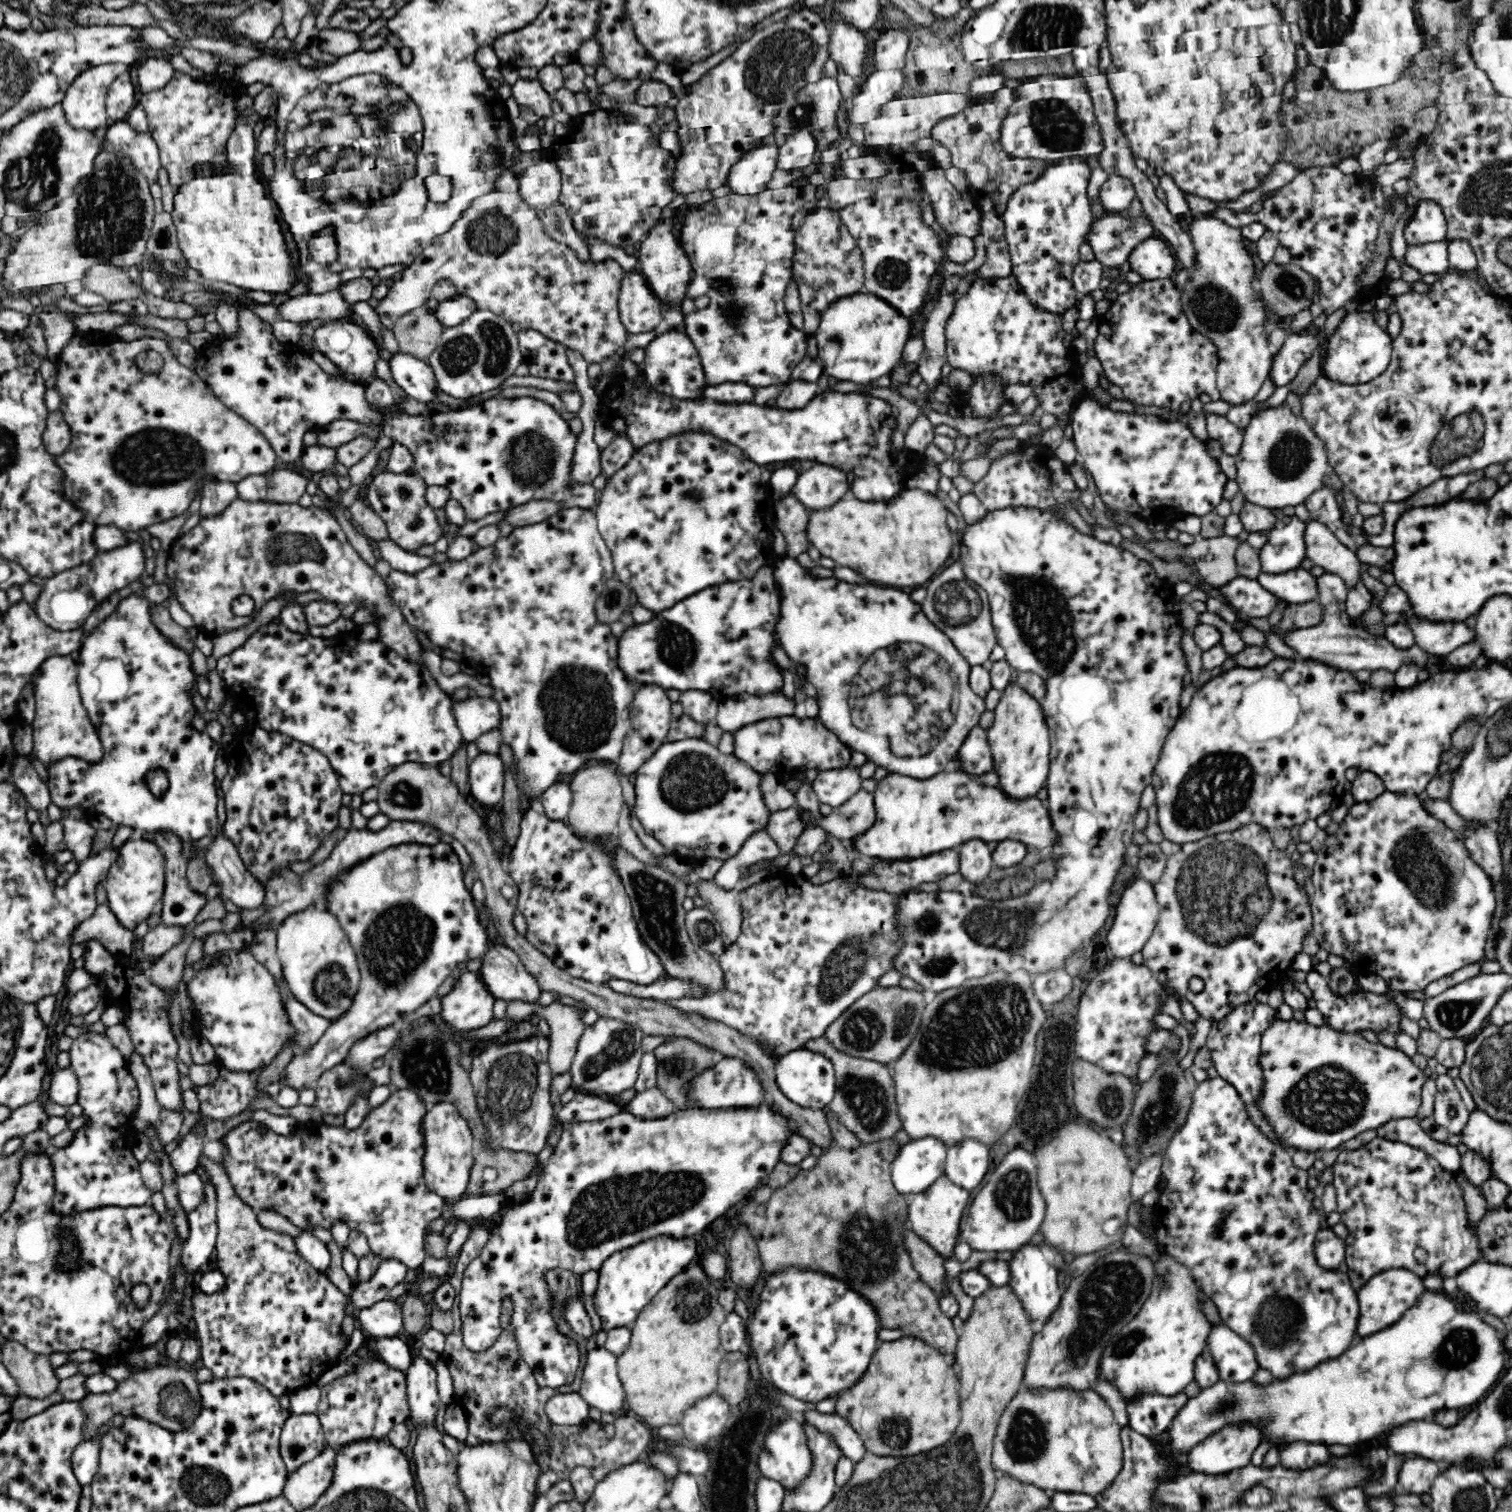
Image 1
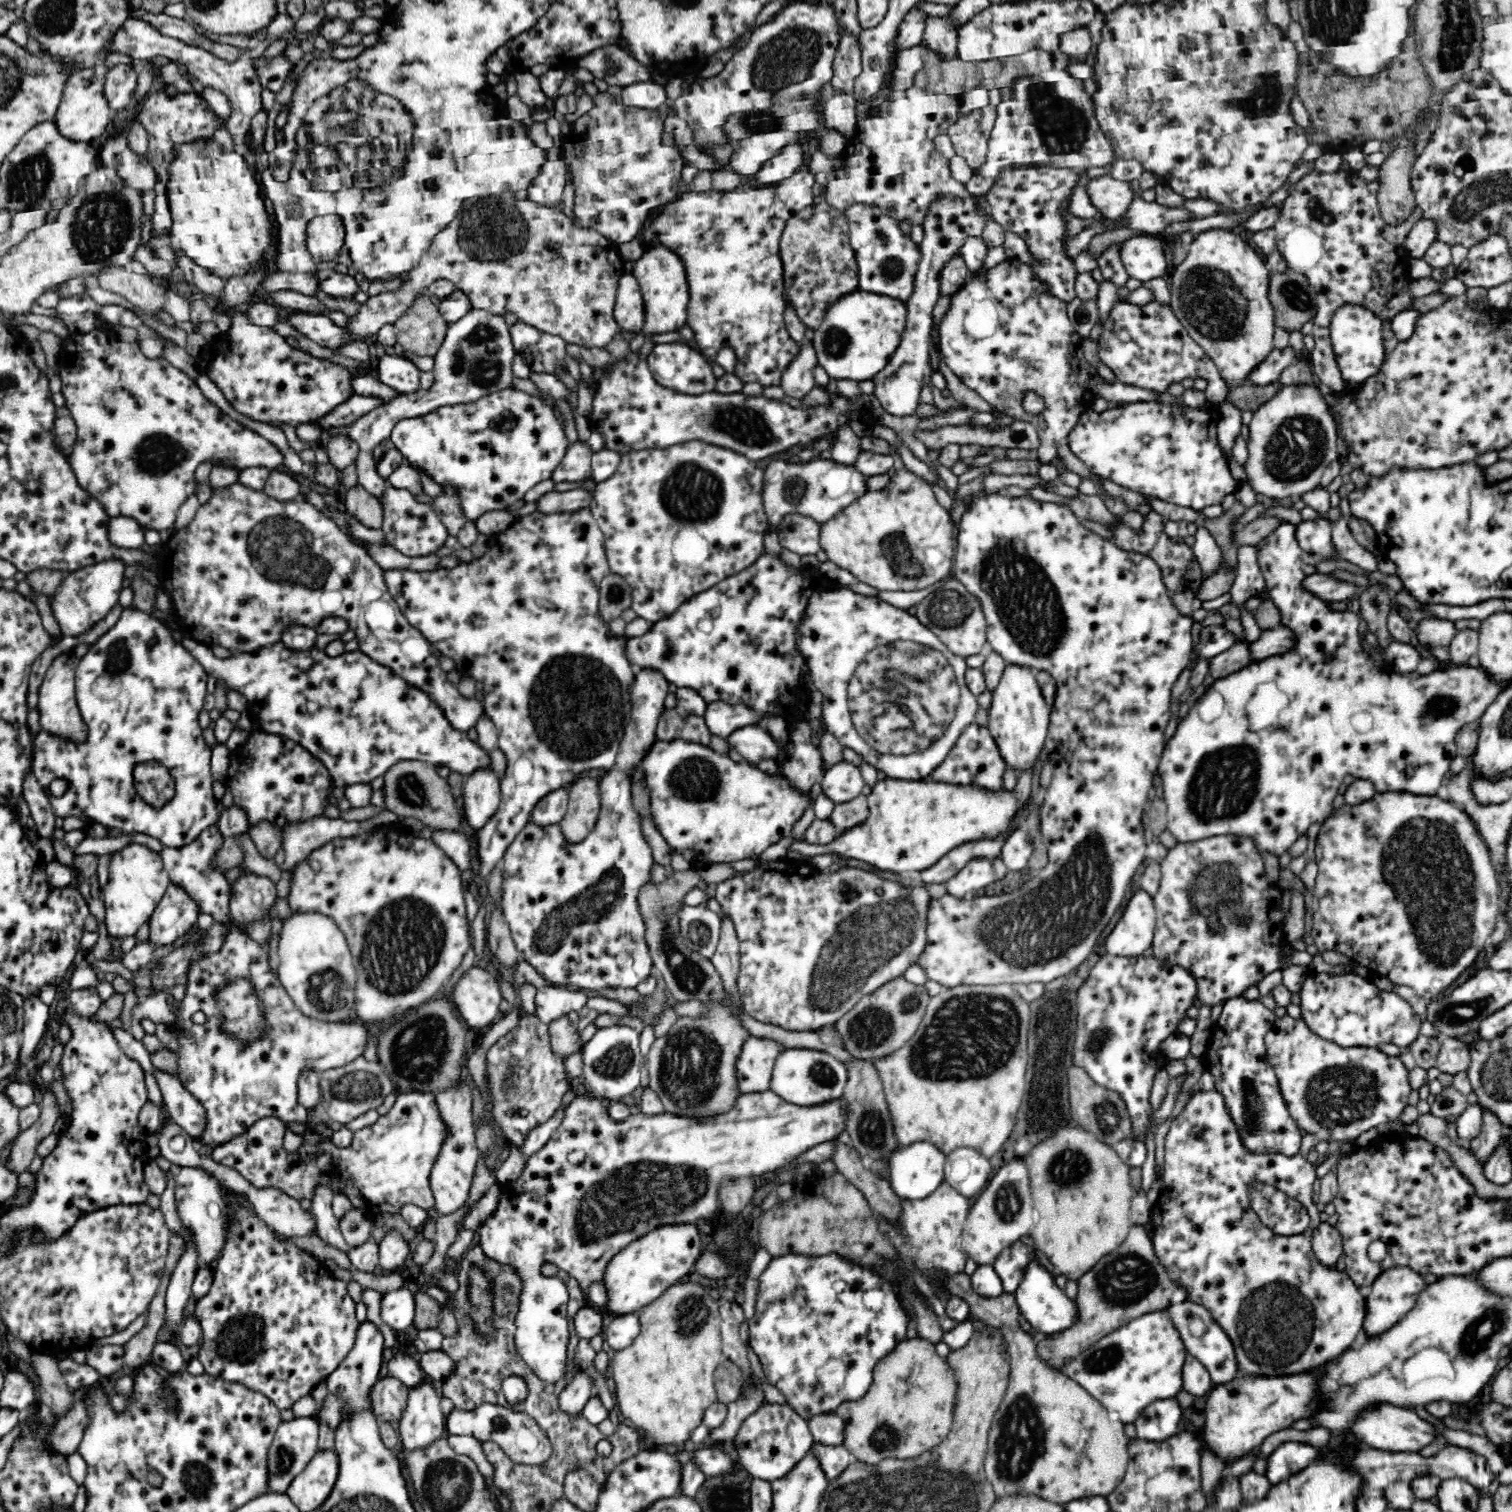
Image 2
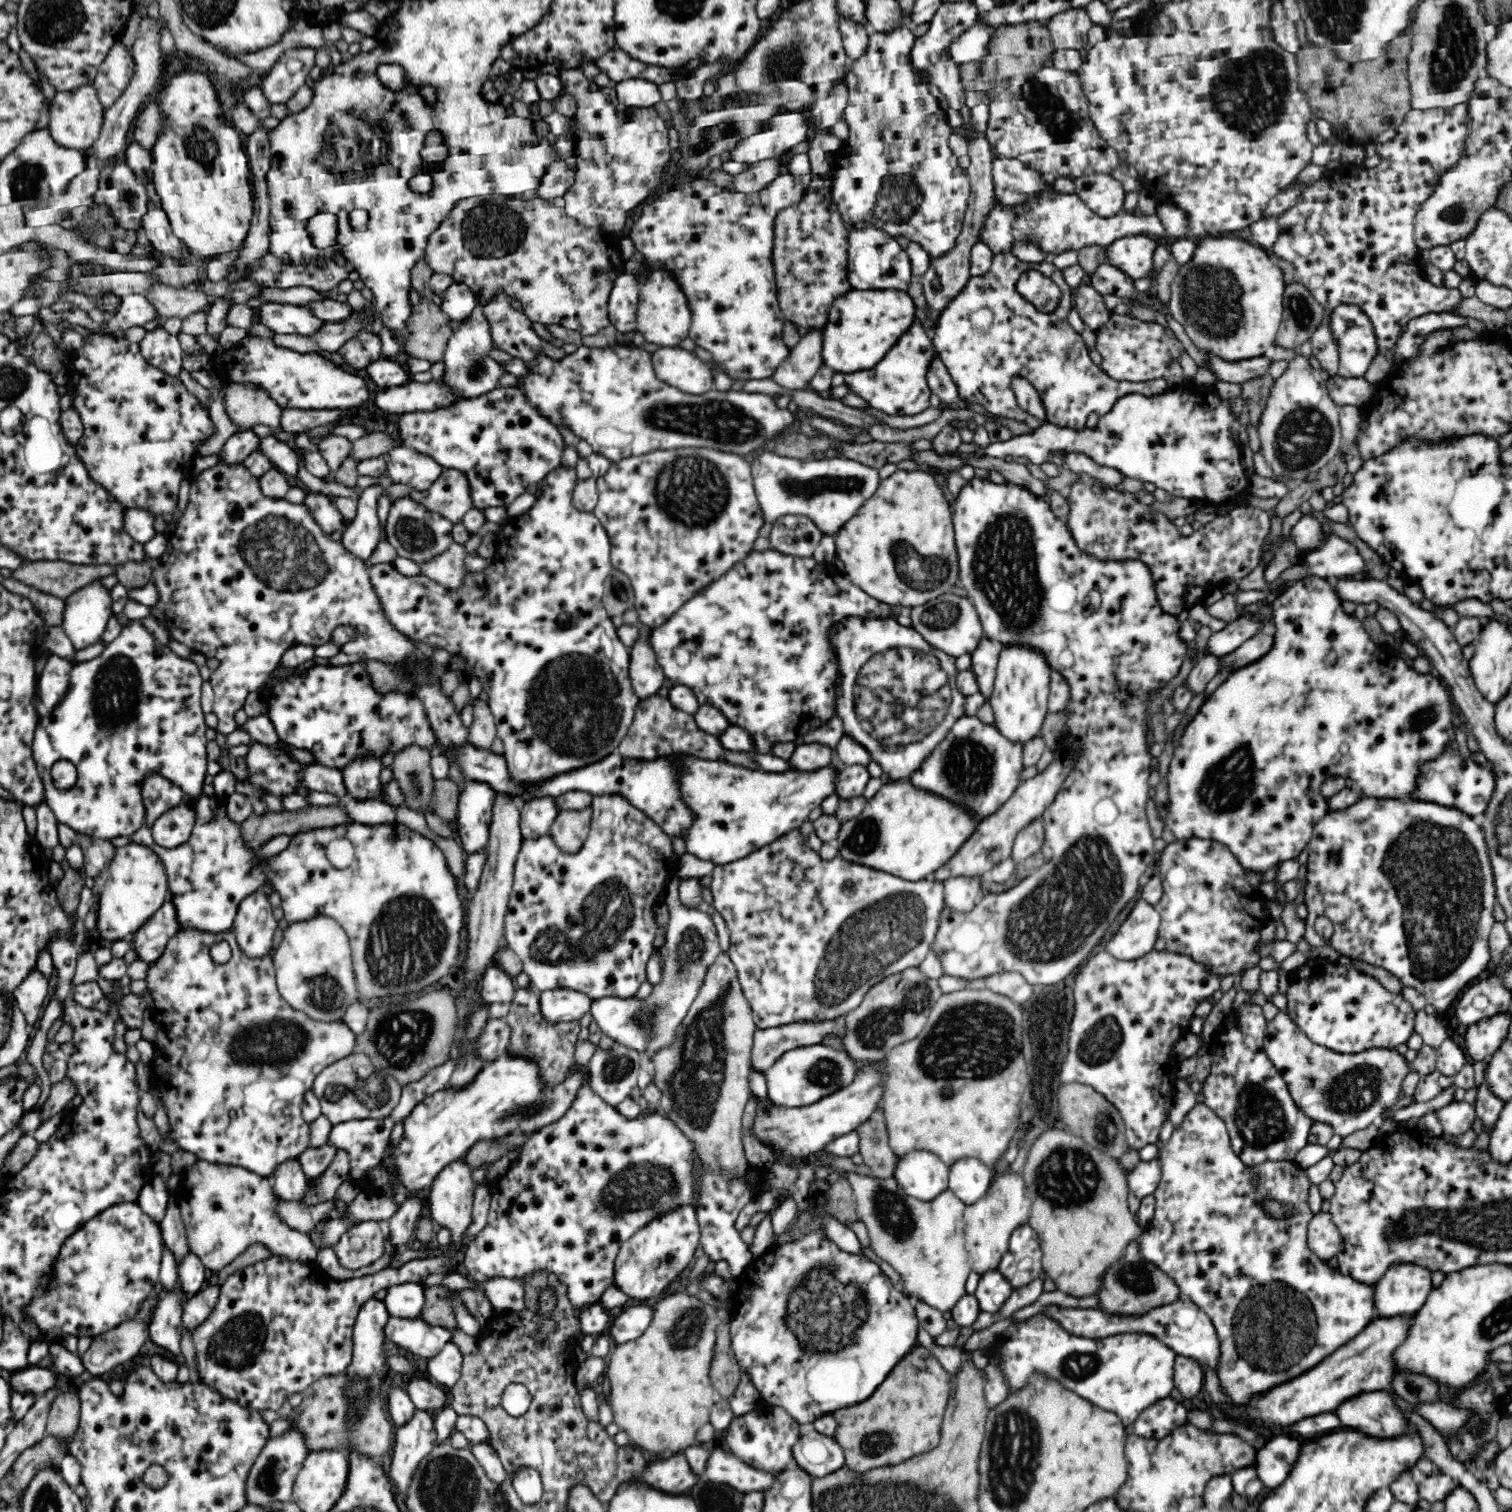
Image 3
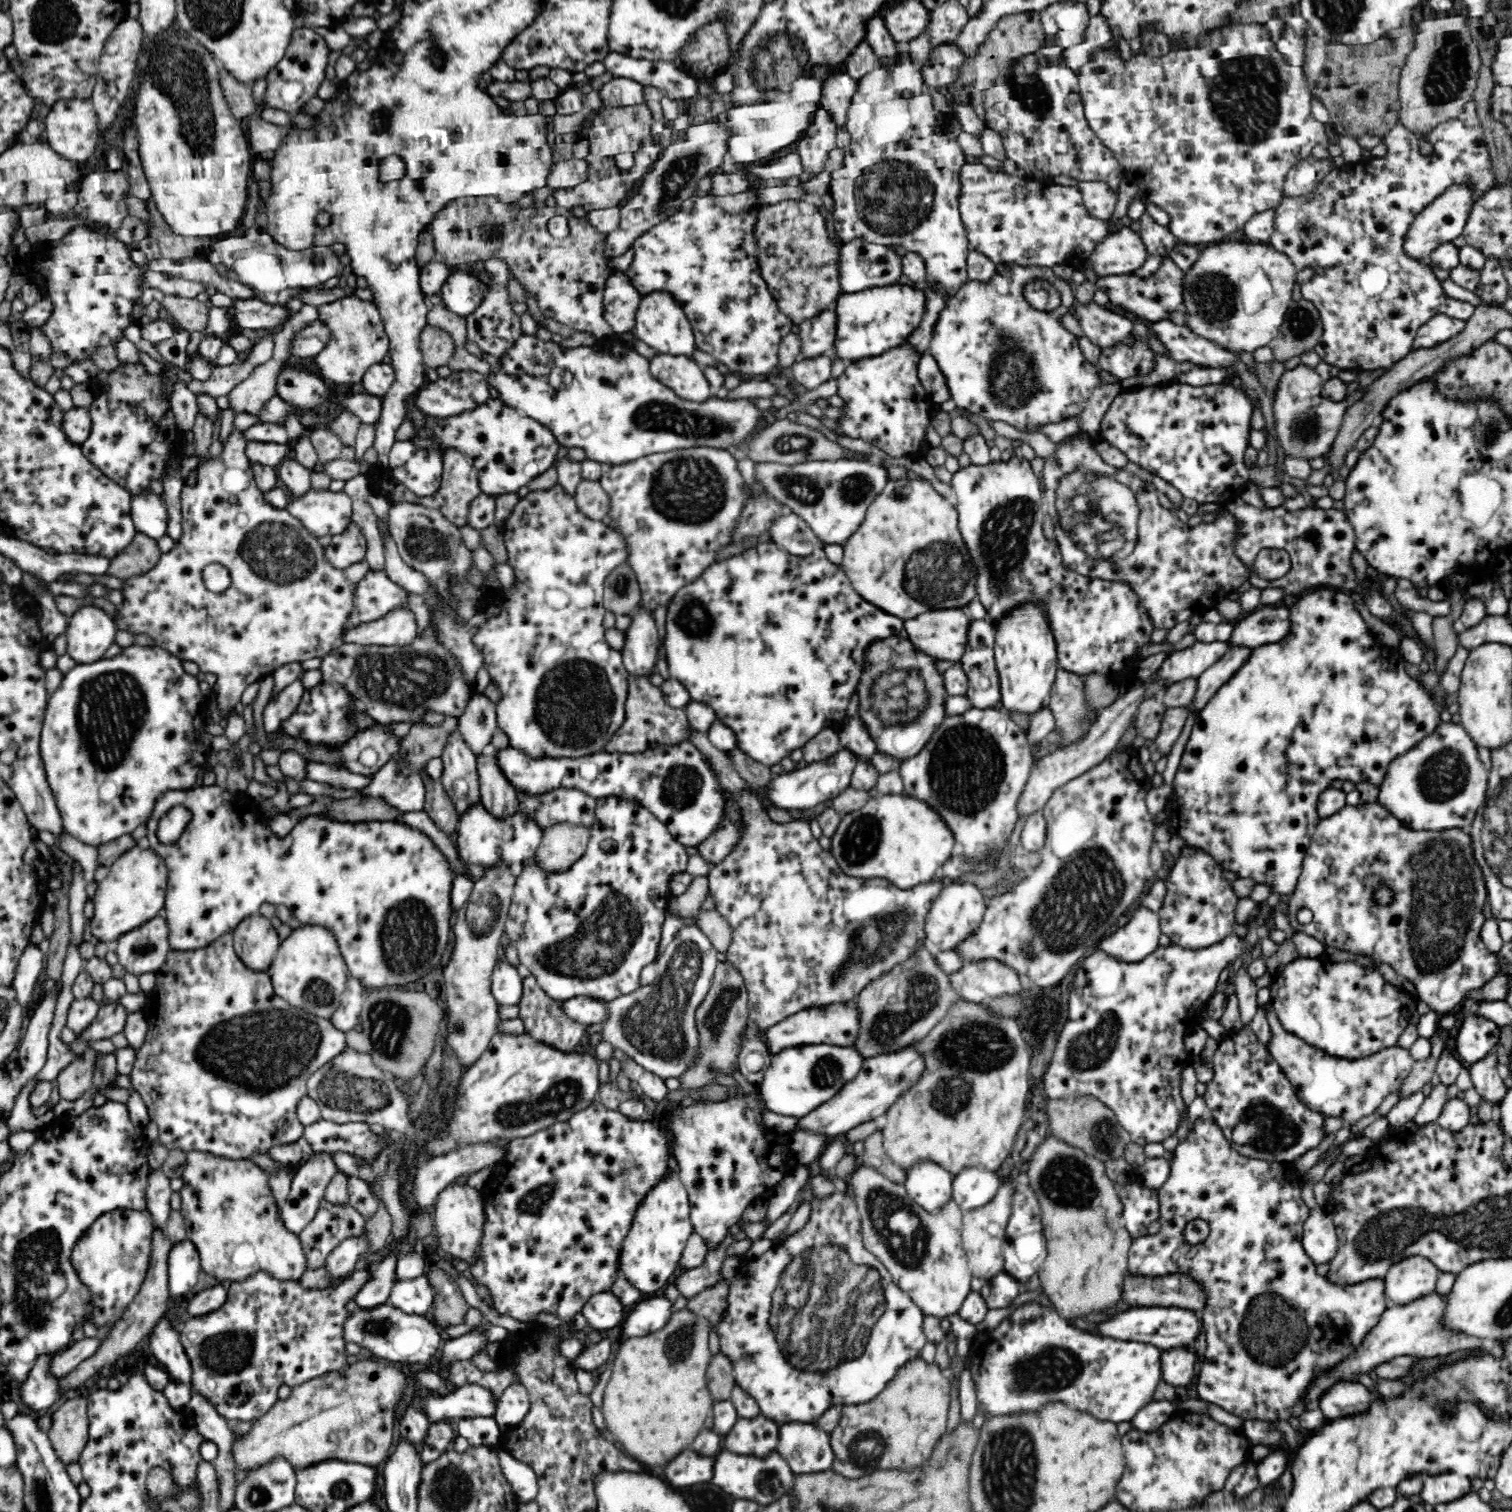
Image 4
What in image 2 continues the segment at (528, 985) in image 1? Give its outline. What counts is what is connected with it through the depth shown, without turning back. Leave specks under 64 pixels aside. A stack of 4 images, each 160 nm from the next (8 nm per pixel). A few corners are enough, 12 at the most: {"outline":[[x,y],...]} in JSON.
{"outline":[[541,986],[535,1014],[549,1025],[580,1012],[588,996],[565,986]]}

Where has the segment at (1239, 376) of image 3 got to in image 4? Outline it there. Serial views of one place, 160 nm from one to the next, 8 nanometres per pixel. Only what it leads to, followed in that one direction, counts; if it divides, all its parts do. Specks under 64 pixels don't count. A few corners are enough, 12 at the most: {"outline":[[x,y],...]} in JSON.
{"outline":[[1164,319],[1148,330],[1170,359],[1196,367],[1234,366],[1238,356]]}

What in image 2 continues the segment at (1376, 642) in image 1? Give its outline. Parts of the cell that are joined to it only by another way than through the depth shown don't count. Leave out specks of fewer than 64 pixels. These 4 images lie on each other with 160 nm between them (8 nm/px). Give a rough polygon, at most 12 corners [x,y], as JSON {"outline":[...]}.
{"outline":[[1284,625],[1248,642],[1256,662],[1288,652],[1294,635]]}

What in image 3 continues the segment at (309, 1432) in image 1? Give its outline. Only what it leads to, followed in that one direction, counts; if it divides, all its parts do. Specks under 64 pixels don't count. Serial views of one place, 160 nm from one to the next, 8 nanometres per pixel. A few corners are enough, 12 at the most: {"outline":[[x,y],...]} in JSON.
{"outline":[[302,1433],[270,1439],[246,1476],[246,1504],[293,1500],[309,1451]]}

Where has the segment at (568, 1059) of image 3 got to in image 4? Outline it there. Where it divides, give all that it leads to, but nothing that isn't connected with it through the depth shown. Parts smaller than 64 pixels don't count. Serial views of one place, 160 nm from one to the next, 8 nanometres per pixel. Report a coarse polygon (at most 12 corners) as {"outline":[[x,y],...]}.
{"outline":[[522,963],[517,1005],[527,1033],[558,1050],[581,1049],[587,1026],[565,1014]]}

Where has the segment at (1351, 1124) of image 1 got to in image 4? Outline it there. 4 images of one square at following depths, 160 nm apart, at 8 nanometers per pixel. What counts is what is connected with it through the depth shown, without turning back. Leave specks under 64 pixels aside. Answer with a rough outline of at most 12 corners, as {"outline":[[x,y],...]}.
{"outline":[[1261,1007],[1267,1049],[1301,1101],[1348,1124],[1398,1092],[1415,1062],[1398,1045],[1348,1060]]}

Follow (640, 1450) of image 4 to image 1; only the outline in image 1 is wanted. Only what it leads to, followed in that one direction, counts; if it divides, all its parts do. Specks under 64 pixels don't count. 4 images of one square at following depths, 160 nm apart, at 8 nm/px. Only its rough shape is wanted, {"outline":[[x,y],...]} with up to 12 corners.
{"outline":[[674,1276],[617,1357],[630,1412],[681,1425],[717,1390],[719,1290]]}

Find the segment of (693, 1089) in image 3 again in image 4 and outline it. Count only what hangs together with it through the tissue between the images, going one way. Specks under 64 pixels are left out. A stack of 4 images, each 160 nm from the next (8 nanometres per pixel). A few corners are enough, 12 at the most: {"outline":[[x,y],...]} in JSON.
{"outline":[[719,962],[695,1014],[699,1059],[679,1078],[712,1084],[730,1073],[746,1028],[744,977]]}

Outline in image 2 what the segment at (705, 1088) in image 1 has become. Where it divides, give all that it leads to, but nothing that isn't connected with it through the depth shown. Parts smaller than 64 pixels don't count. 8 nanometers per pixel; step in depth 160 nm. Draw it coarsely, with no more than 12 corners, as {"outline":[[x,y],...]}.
{"outline":[[745,1040],[736,1065],[743,1094],[771,1090],[782,1044]]}

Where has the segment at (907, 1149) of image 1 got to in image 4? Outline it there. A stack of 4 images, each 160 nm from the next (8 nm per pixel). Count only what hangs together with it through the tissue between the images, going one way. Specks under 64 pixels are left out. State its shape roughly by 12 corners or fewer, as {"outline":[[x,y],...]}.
{"outline":[[926,1161],[907,1172],[911,1201],[929,1214],[952,1202],[954,1178]]}

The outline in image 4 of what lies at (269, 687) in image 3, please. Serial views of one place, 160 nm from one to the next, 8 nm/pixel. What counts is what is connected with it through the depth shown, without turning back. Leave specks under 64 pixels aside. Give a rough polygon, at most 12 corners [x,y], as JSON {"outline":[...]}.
{"outline":[[342,685],[305,689],[281,728],[328,745],[354,734],[353,697]]}

